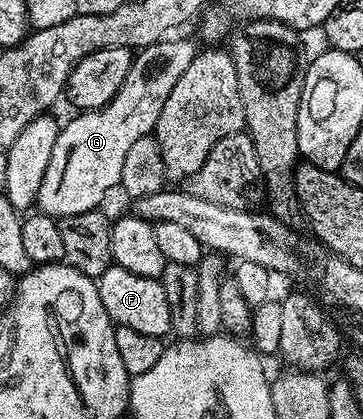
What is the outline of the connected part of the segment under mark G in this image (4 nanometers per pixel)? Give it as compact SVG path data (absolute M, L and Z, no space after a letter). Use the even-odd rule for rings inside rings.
M167 36L137 51L120 92L116 92L110 103L99 110L75 113L75 118L59 129L48 169L40 182L36 206L41 213L61 220L96 210L113 190L119 189L120 172L132 143L140 140L140 136L154 133L164 103L172 88L176 88L176 80L188 72L188 64L200 52L200 46L192 39L174 37L178 36Z

